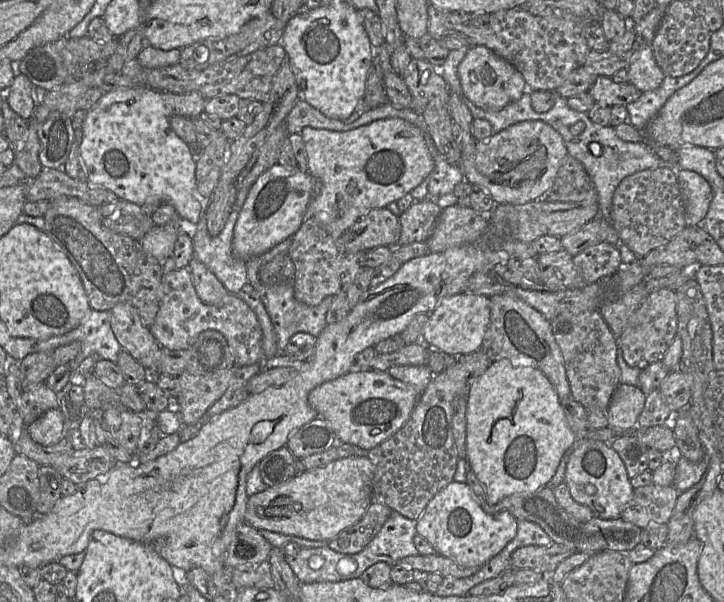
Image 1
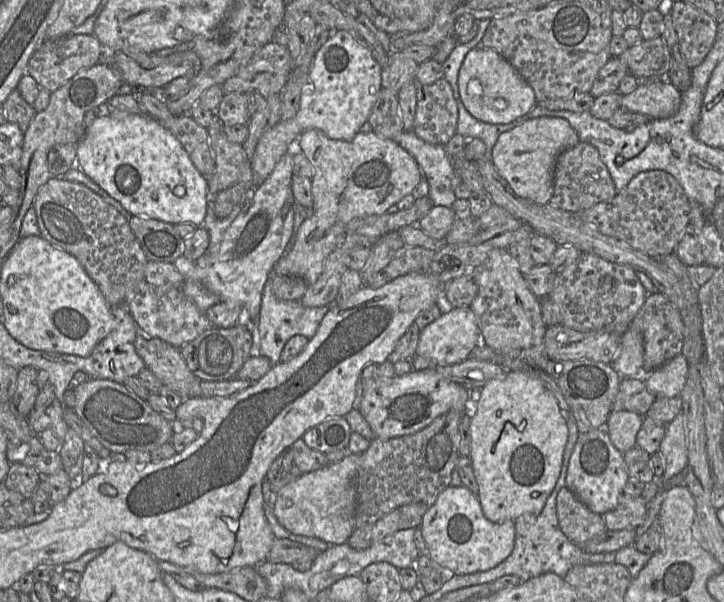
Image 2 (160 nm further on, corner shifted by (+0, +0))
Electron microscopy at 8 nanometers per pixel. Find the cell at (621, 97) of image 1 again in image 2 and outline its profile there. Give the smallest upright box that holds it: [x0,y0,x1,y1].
[621,79,681,119]

